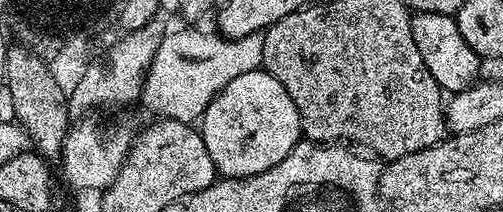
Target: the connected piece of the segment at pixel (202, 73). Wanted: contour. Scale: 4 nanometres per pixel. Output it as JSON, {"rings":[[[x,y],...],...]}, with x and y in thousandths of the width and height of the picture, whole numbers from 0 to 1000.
{"rings":[[[370,123],[364,151],[338,142],[330,156],[298,302],[286,420],[286,472],[298,486],[302,524],[316,528],[316,552],[344,557],[376,590],[406,542],[412,500],[453,387],[461,387],[461,368],[477,368],[465,325],[465,189],[433,160],[408,170],[386,132],[392,127]]]}

